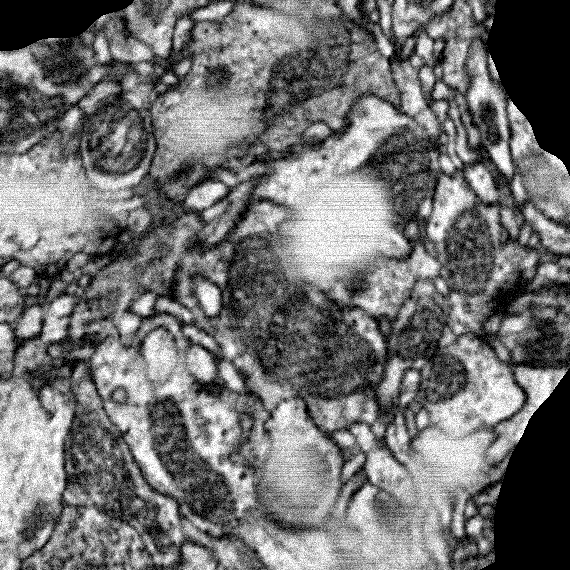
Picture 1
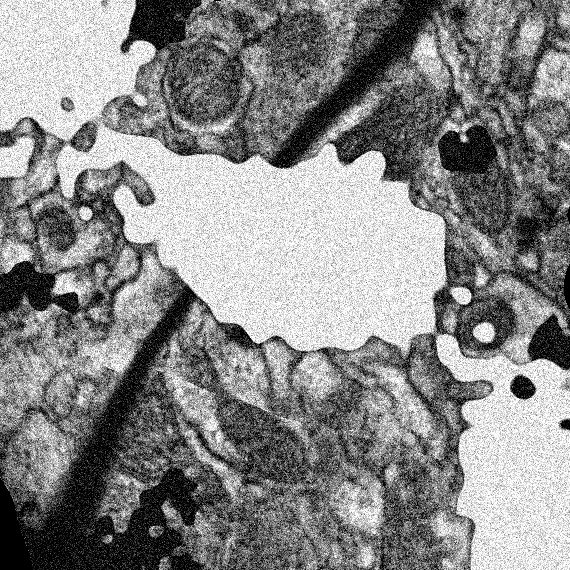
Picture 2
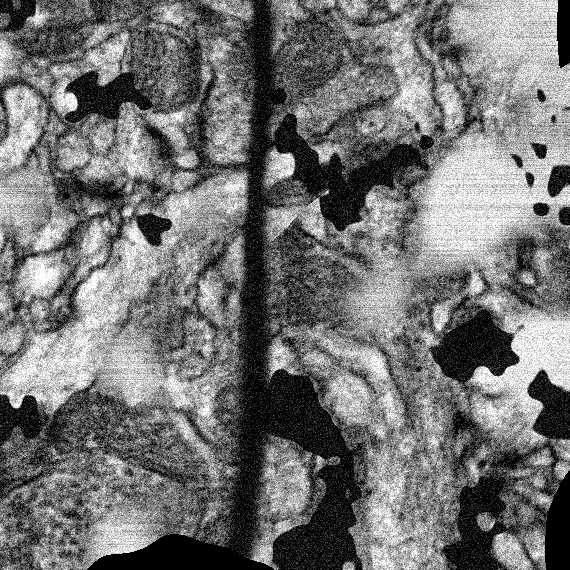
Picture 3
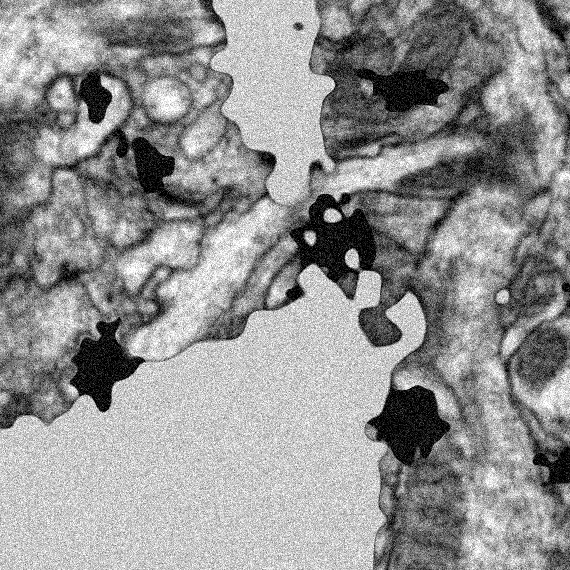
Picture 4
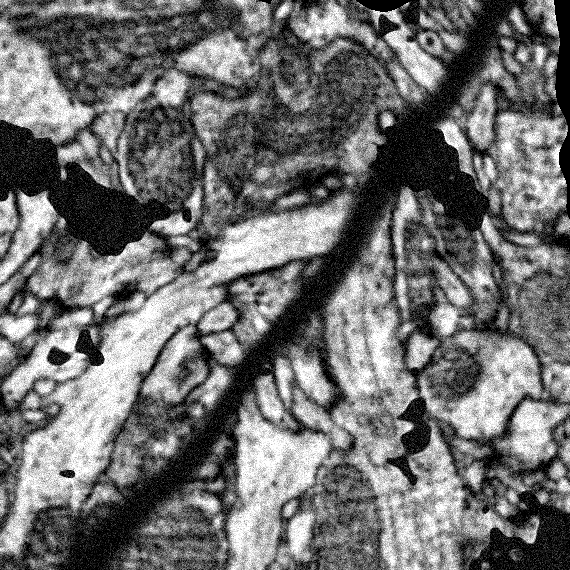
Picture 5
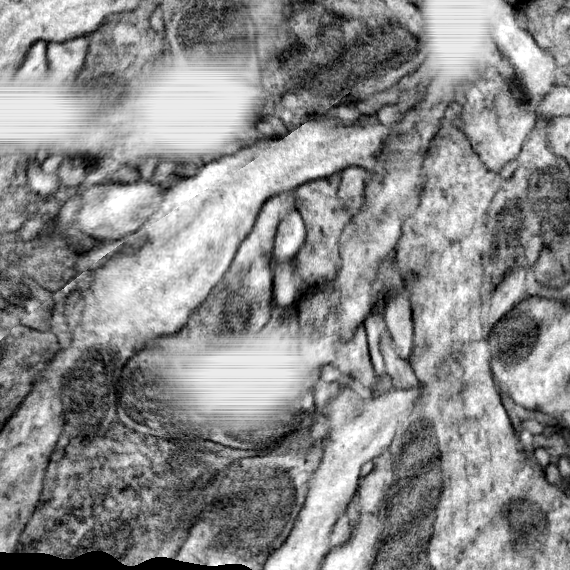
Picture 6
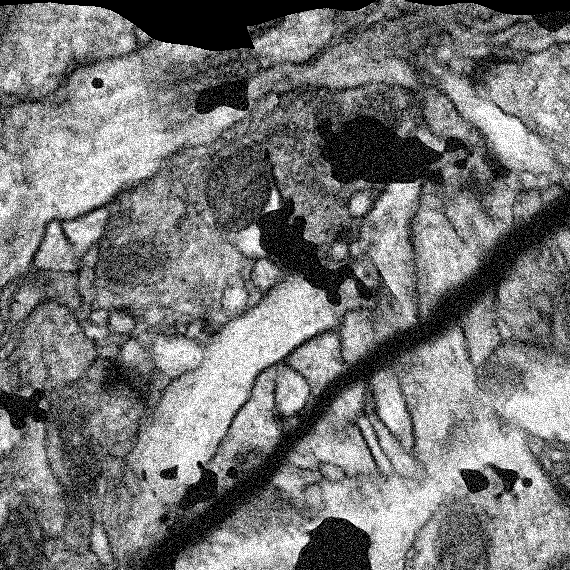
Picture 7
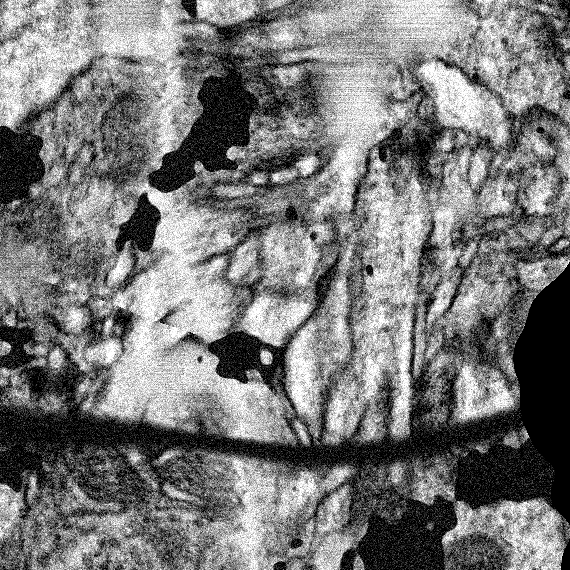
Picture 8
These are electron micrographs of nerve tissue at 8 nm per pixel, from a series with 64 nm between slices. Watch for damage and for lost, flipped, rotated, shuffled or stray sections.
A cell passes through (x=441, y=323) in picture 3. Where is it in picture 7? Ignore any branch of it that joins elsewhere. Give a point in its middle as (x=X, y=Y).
(x=482, y=320)

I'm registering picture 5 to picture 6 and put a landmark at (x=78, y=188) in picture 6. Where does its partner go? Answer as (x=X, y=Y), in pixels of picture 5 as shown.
(x=45, y=334)

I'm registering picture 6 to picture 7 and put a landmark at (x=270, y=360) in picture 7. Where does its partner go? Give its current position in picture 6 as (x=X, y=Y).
(x=277, y=191)

